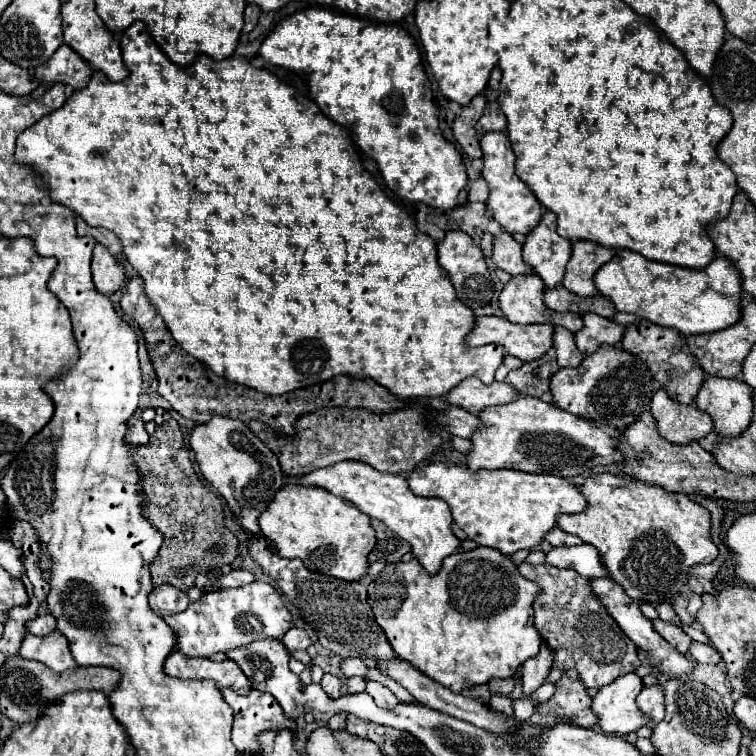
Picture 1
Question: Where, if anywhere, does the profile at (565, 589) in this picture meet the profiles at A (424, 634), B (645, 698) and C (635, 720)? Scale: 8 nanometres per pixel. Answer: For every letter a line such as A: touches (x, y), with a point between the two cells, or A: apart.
A: touches (534, 601)
B: apart
C: touches (615, 679)

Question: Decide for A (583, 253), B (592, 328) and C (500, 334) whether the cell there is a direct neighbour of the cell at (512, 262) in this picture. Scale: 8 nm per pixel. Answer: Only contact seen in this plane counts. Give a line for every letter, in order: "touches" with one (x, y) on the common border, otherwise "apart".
A: apart
B: apart
C: apart

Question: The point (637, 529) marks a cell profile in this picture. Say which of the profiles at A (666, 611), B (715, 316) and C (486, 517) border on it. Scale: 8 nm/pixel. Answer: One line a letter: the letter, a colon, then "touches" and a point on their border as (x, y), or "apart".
A: touches (662, 601)
B: apart
C: touches (574, 512)

